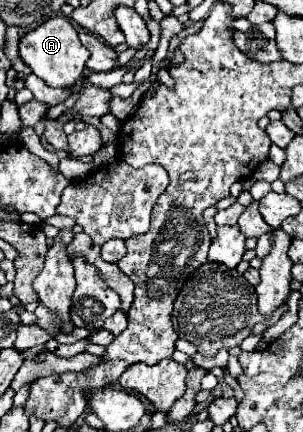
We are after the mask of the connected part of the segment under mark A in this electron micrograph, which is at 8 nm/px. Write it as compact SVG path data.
M53 16L45 24L27 32L19 40L19 56L21 60L51 88L71 88L85 72L85 62L89 58L89 50L79 42L77 30L65 16Z

